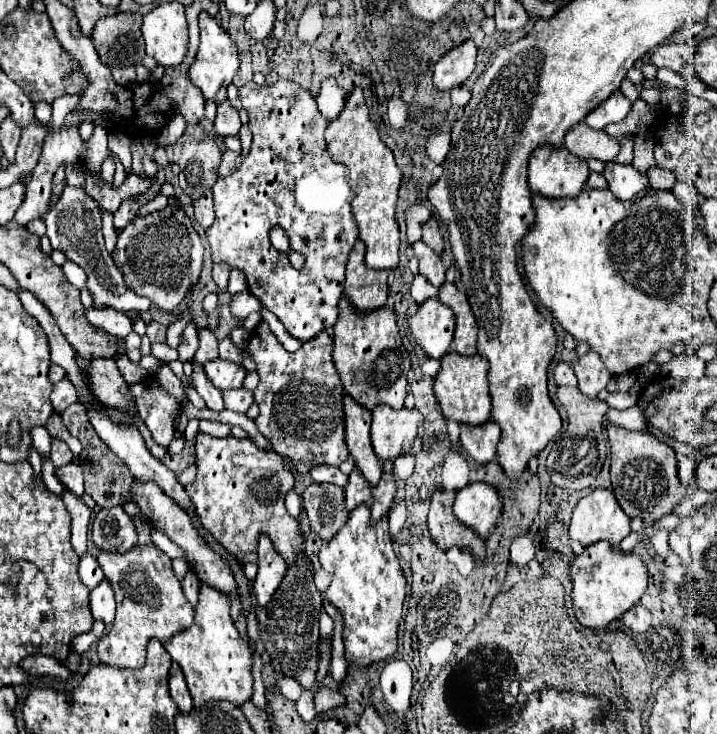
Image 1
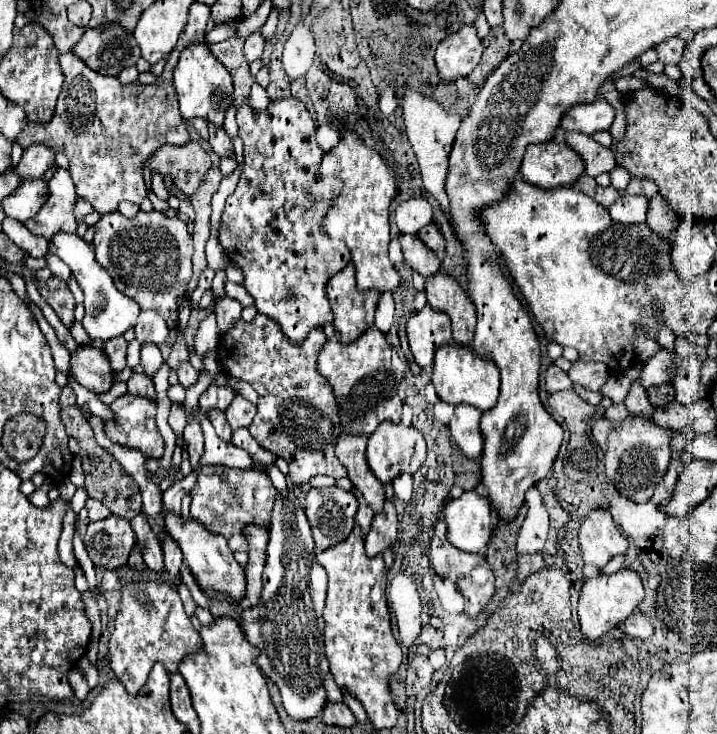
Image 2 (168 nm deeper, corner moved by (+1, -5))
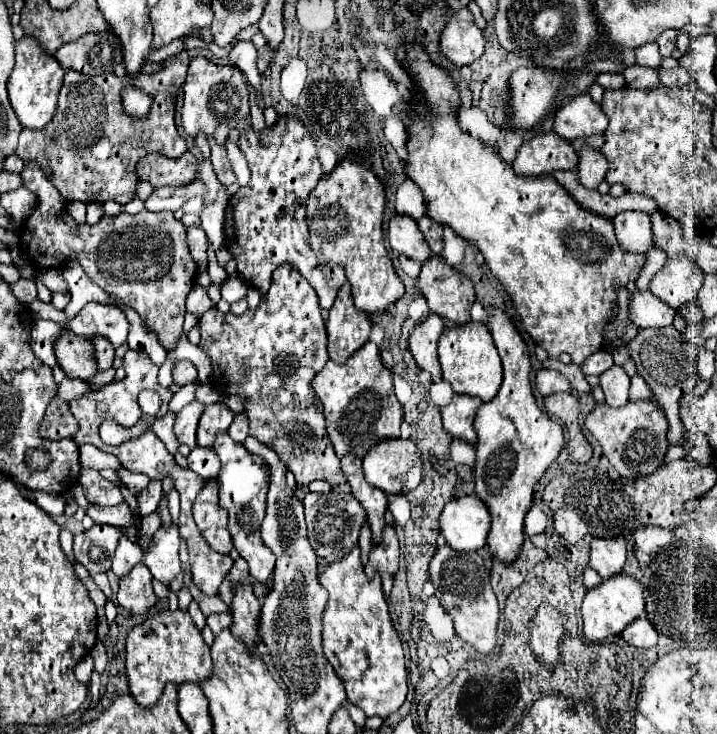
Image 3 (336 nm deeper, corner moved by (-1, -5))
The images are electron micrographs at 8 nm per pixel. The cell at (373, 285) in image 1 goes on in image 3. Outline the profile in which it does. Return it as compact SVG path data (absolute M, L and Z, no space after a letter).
M347 283L339 289L339 295L329 309L327 317L327 351L335 363L345 363L359 347L363 347L371 333L369 317L355 311L351 303L351 287Z

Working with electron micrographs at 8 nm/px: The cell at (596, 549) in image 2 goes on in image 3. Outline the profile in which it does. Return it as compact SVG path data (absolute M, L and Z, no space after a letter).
M593 539L589 565L601 575L601 579L609 579L623 571L625 555L625 539Z

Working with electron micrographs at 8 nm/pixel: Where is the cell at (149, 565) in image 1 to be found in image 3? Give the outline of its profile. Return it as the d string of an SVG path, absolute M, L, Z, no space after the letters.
M163 609L153 619L147 619L145 623L129 631L127 635L127 679L129 679L129 691L141 707L145 709L153 707L157 699L161 697L167 683L173 683L177 687L183 683L203 683L211 675L213 675L213 663L211 663L209 647L205 645L201 631L193 625L189 613L183 613L183 611L171 613L169 609Z

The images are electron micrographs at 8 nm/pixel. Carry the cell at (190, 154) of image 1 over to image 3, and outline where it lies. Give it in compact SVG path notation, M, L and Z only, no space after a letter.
M189 151L177 159L169 159L165 155L151 153L151 155L145 155L137 163L135 171L141 181L149 181L153 187L187 185L197 175L197 159Z

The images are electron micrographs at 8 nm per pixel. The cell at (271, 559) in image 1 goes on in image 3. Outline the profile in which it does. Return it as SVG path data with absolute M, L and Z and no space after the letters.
M227 433L217 435L215 453L221 461L221 471L217 475L219 505L223 509L227 509L227 513L229 513L227 529L231 533L231 541L233 541L237 553L249 563L251 575L259 581L269 579L273 573L273 567L275 567L275 555L261 541L261 533L259 533L261 521L265 517L265 495L267 495L267 487L269 487L267 463L261 457L251 455L243 445L235 443Z

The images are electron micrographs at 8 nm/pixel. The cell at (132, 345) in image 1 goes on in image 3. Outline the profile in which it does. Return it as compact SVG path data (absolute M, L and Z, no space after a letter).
M93 335L91 343L95 349L97 369L105 371L105 369L111 368L113 359L115 359L115 347L111 347L111 343L107 343L107 337L101 337L101 335Z

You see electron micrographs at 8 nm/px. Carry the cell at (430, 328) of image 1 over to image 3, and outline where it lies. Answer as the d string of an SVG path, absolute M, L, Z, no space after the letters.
M429 315L423 323L419 323L409 337L409 349L417 361L417 365L431 373L433 381L441 381L441 365L437 357L437 341L443 333L445 325L439 315Z

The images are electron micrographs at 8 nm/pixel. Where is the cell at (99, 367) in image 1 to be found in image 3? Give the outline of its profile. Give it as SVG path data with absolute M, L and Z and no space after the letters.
M63 331L53 343L57 363L67 373L67 377L91 379L95 371L95 355L91 355L91 341L75 335L73 331Z

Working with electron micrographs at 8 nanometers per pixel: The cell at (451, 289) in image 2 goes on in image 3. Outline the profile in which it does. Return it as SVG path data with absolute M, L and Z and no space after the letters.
M431 255L421 265L419 289L427 297L431 313L459 325L471 319L469 309L475 301L473 283L439 255Z

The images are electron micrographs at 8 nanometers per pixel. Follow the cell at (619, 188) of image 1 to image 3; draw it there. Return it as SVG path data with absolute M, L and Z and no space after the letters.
M623 211L613 217L613 227L615 227L619 247L625 253L647 255L647 251L653 247L651 221L649 221L647 213Z

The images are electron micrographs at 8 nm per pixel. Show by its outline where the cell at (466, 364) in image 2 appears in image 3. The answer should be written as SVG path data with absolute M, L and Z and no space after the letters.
M465 323L447 327L439 339L439 361L443 367L443 379L453 385L455 393L465 393L479 397L481 401L491 401L501 387L501 363L495 351L495 343L485 323Z

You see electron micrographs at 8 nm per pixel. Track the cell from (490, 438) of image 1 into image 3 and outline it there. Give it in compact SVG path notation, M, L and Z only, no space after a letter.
M453 395L453 401L441 407L441 419L447 433L465 439L467 443L477 443L477 433L473 427L475 413L483 401L471 395Z

